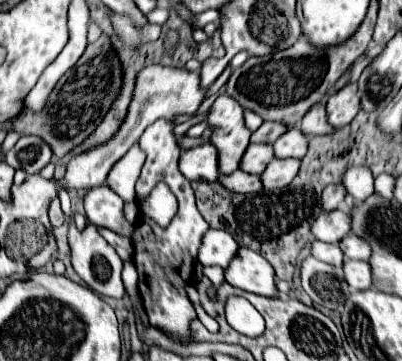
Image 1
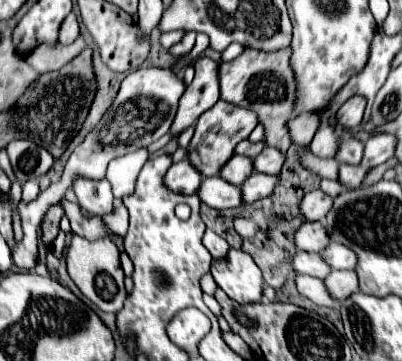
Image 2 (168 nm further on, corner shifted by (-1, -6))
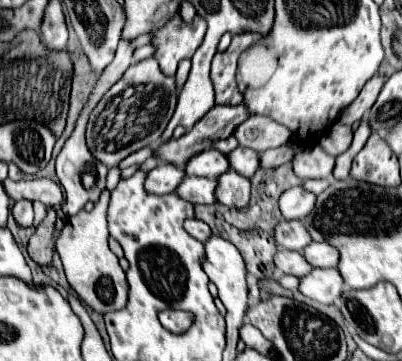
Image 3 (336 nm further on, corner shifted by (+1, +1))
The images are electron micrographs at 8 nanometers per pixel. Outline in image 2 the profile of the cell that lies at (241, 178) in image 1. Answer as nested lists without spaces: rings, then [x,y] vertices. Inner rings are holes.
[[[206,177],[196,193],[202,203],[214,209],[234,209],[240,205],[240,189],[220,177]]]

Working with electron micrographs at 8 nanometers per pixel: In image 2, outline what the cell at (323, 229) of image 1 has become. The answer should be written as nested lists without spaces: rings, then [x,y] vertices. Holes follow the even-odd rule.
[[[302,223],[302,227],[294,233],[294,243],[298,251],[308,251],[308,253],[322,253],[326,243],[328,243],[328,233],[322,223]]]

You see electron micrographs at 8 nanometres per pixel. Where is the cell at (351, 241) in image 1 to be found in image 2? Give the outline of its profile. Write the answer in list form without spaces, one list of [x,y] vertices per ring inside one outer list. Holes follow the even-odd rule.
[[[330,243],[324,251],[322,251],[322,259],[326,261],[326,265],[330,265],[332,269],[354,269],[356,267],[356,255],[354,251],[350,251],[346,245],[342,243]]]

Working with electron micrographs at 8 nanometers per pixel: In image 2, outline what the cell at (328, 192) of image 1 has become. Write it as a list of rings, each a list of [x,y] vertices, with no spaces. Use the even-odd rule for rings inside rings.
[[[316,189],[316,191],[310,191],[302,197],[300,211],[306,221],[320,221],[330,211],[330,205],[332,205],[332,197],[328,197],[320,189]]]

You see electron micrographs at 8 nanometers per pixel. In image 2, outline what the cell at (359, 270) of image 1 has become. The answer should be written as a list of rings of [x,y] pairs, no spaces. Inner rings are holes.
[[[330,271],[324,283],[326,291],[330,291],[330,297],[336,301],[342,301],[358,291],[358,277],[354,271]]]

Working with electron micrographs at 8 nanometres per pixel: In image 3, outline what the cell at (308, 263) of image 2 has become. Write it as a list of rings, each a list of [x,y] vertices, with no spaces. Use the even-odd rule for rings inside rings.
[[[278,250],[274,262],[284,274],[294,274],[298,278],[306,276],[312,270],[312,264],[308,264],[304,254],[302,252],[294,252],[294,250]]]

